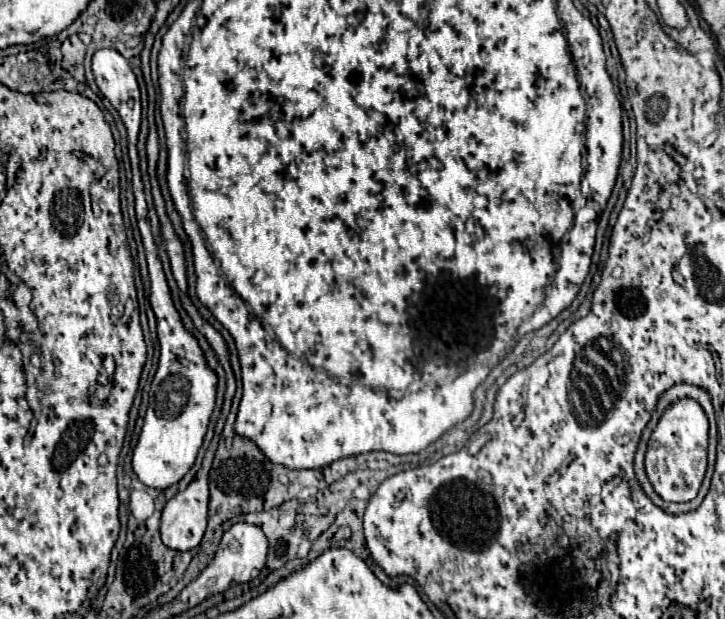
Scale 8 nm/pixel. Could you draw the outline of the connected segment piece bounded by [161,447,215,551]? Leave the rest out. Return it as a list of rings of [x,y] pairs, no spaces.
[[[211,447],[203,459],[203,467],[197,471],[195,479],[187,485],[185,491],[179,491],[175,497],[171,497],[161,513],[161,541],[175,551],[189,551],[195,549],[205,533],[207,527],[207,505],[209,505],[209,469],[213,461],[215,449]]]

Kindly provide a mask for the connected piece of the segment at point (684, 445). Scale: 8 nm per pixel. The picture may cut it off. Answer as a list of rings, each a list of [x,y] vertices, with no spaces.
[[[683,397],[665,409],[649,437],[645,451],[647,477],[663,501],[687,503],[697,497],[707,471],[707,439],[707,415],[695,399]]]

